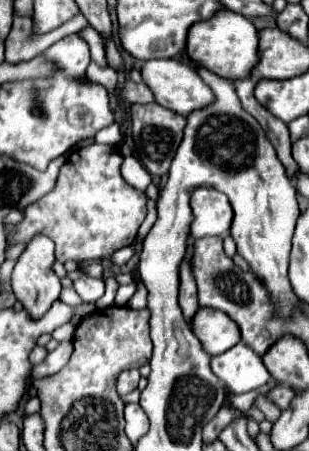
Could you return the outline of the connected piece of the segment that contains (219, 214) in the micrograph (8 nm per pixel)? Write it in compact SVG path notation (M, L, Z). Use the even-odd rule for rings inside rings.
M199 187L191 193L191 237L225 237L233 219L227 195L211 187Z

